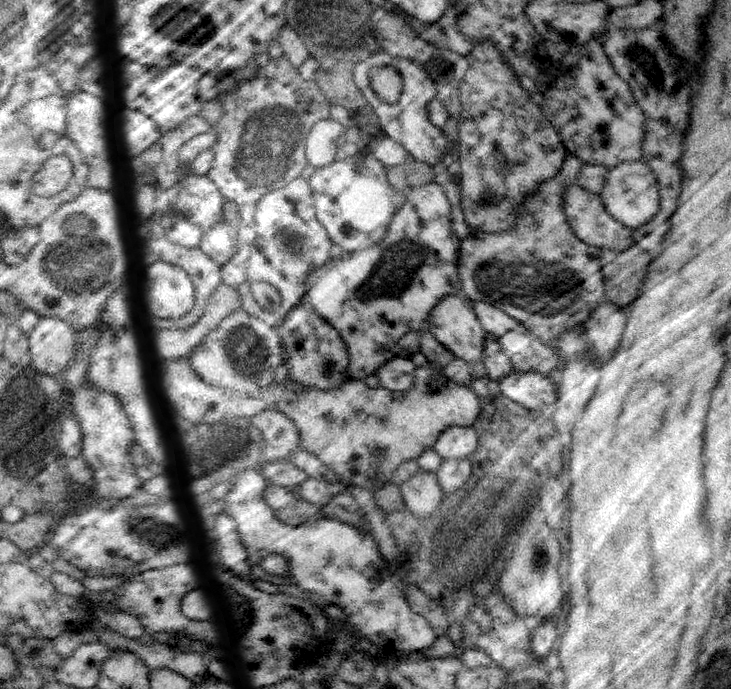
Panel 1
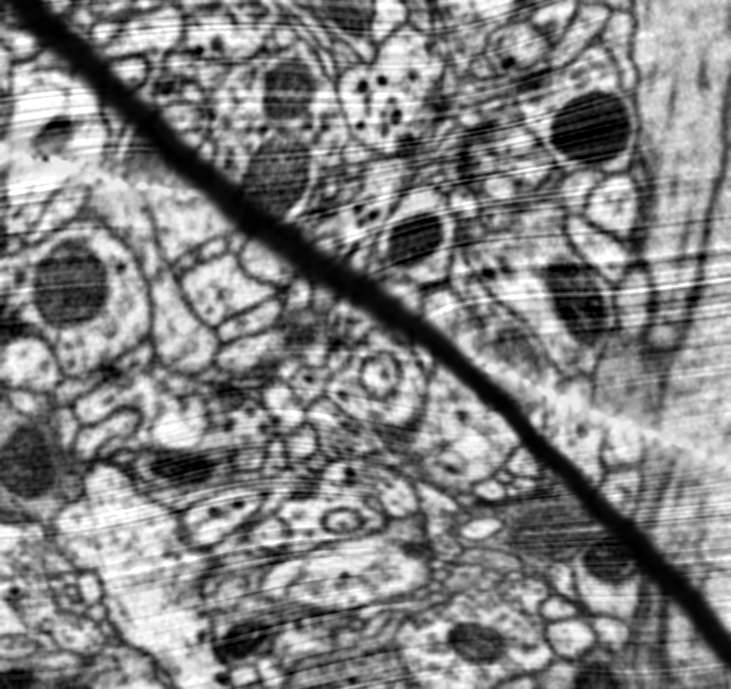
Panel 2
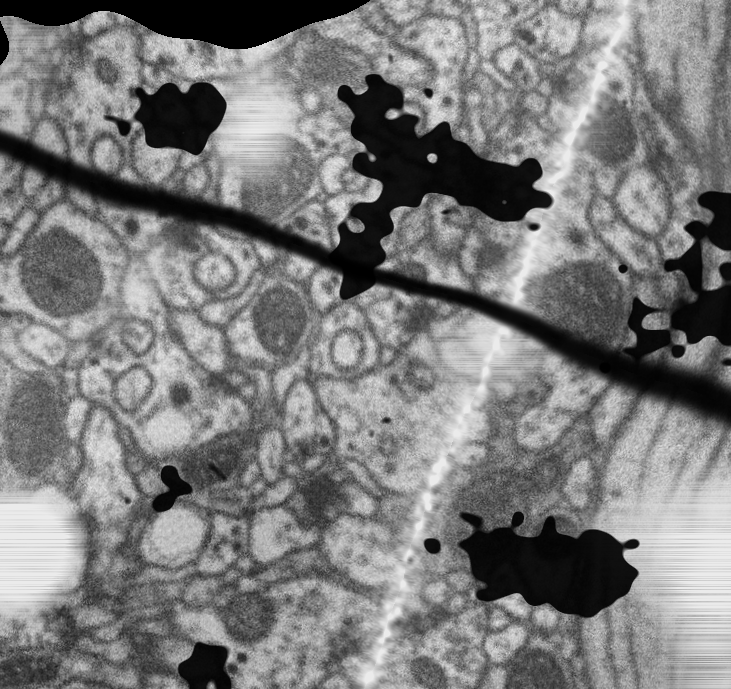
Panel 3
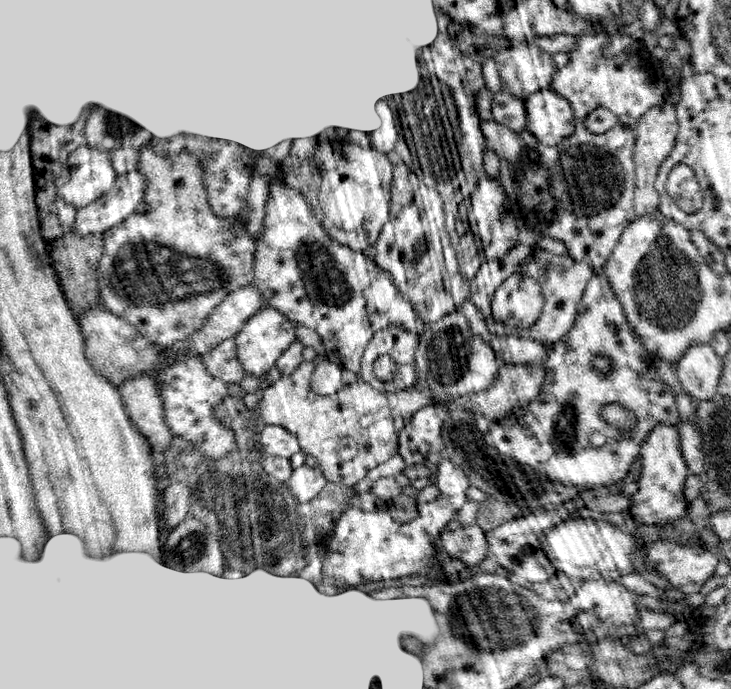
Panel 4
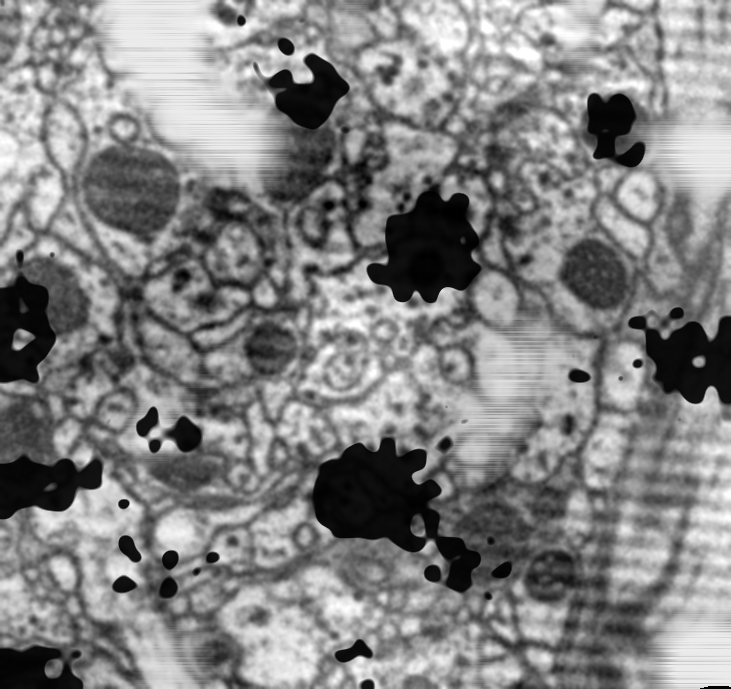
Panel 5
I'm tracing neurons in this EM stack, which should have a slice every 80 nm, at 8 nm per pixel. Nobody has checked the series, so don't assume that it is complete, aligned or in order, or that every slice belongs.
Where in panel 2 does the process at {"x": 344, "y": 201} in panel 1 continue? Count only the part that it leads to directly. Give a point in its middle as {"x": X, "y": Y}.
{"x": 383, "y": 181}

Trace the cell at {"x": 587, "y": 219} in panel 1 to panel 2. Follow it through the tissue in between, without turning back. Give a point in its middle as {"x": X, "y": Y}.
{"x": 609, "y": 257}

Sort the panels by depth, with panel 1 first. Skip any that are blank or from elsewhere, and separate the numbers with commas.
1, 4, 3, 5, 2

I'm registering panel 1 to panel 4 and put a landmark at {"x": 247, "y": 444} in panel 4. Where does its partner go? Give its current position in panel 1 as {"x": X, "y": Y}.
{"x": 491, "y": 445}

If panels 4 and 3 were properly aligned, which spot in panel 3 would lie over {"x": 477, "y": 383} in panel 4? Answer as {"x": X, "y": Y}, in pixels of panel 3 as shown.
{"x": 250, "y": 348}

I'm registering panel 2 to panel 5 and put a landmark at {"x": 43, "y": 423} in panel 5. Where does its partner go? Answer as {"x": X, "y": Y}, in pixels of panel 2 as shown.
{"x": 51, "y": 438}

